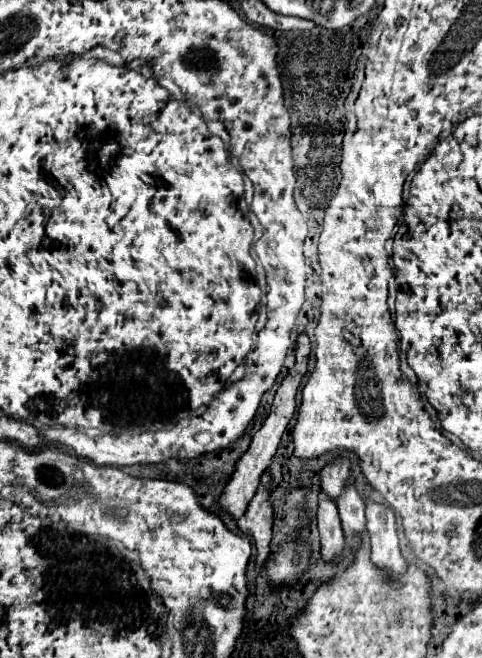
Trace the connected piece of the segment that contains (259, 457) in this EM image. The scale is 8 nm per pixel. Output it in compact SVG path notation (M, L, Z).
M300 335L298 337L298 347L296 347L296 365L292 367L292 371L284 377L284 381L280 383L278 391L276 391L276 397L274 397L274 403L272 403L272 411L268 415L268 419L264 421L264 425L252 435L252 443L250 443L250 449L238 459L236 463L236 469L232 473L232 477L228 479L224 491L220 493L218 497L218 505L228 511L236 521L246 513L248 509L248 503L252 501L252 497L256 495L256 489L260 485L260 479L262 479L262 473L270 467L272 463L272 457L280 445L280 437L284 433L284 429L288 427L294 411L296 411L296 391L298 391L298 385L306 373L306 367L308 367L308 353L310 353L310 339L306 335Z

